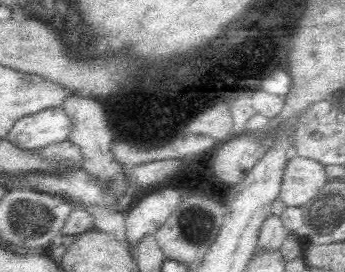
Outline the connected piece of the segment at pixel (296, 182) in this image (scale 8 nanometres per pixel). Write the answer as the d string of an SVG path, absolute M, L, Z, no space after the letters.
M294 155L287 159L277 201L287 207L302 207L311 201L327 181L325 165L319 161Z

